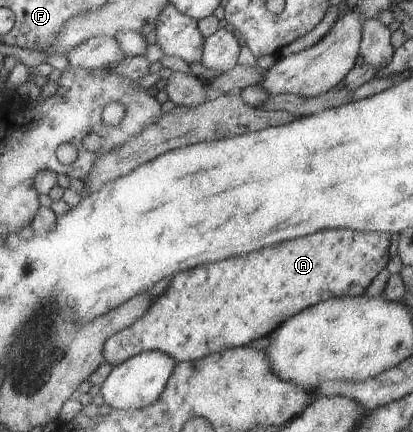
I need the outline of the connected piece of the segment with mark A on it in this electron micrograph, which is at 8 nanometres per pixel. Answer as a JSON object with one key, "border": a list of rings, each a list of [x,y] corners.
{"border":[[[323,230],[299,240],[281,242],[251,254],[181,272],[173,276],[167,290],[155,299],[147,314],[108,340],[104,354],[106,360],[114,367],[145,351],[168,353],[178,363],[200,359],[267,337],[279,324],[287,322],[307,306],[337,297],[365,295],[367,287],[390,261],[391,235],[388,232]]]}

